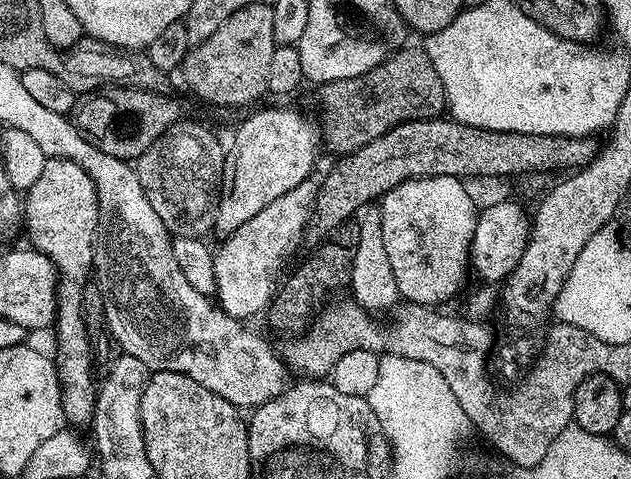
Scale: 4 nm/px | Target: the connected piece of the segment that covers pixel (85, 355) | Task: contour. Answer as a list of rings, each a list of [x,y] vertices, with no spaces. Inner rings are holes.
[[[47,158],[44,173],[36,177],[36,185],[32,185],[24,195],[24,231],[30,234],[33,250],[46,255],[58,270],[58,313],[53,328],[57,332],[58,350],[56,364],[58,366],[59,383],[62,386],[62,403],[66,422],[89,424],[94,417],[94,406],[98,400],[96,379],[94,383],[94,362],[96,356],[92,350],[90,334],[82,312],[84,289],[92,275],[94,266],[94,241],[98,238],[98,198],[96,185],[88,173],[76,161]]]

